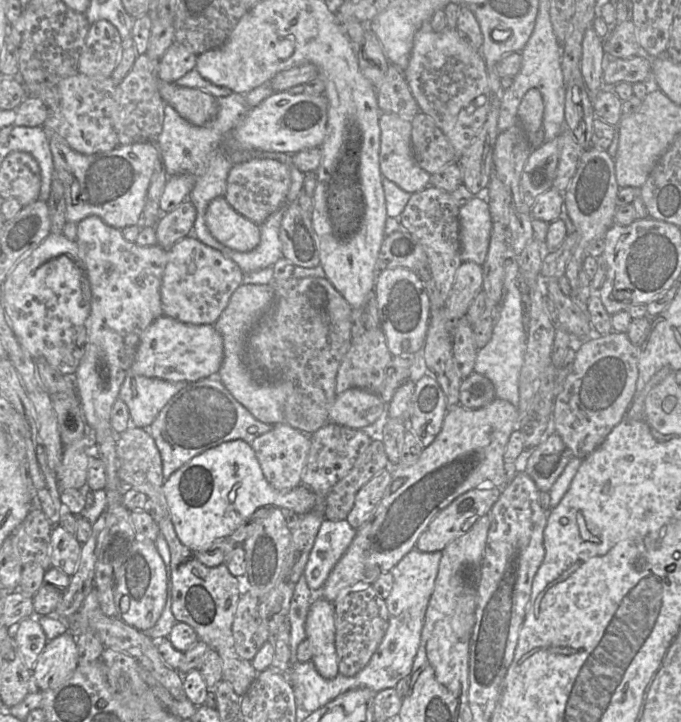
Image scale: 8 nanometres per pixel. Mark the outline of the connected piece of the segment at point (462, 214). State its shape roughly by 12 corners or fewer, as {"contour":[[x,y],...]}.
{"contour":[[488,202],[459,208],[462,262],[483,265],[492,219]]}

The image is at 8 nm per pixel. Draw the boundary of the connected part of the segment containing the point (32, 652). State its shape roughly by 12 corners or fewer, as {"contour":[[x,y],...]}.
{"contour":[[37,617],[9,627],[32,670],[48,641]]}

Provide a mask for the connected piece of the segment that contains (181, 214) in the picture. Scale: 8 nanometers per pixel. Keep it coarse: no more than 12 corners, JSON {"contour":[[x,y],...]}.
{"contour":[[188,199],[163,213],[157,245],[168,250],[191,235],[196,214]]}

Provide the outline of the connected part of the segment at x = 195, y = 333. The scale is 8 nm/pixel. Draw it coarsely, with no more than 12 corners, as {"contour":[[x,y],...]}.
{"contour":[[162,315],[141,333],[130,371],[194,382],[217,377],[214,325]]}

